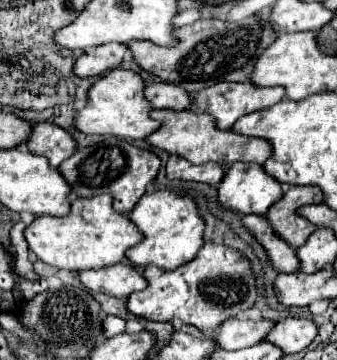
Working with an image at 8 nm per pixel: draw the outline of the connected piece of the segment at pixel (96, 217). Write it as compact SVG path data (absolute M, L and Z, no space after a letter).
M101 193L91 199L75 199L69 215L35 217L35 221L25 229L29 251L35 253L43 263L69 271L101 269L123 261L125 251L137 245L143 235L133 223L129 223L129 217L113 211L111 203L113 197L109 193Z

